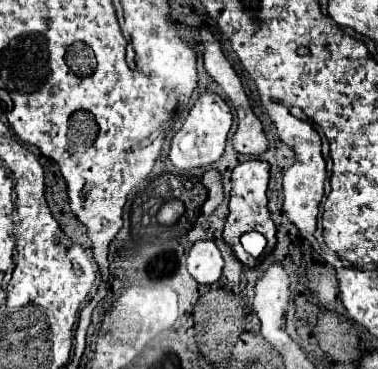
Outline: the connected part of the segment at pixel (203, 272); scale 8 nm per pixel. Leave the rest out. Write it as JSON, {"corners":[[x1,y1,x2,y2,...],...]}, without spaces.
{"corners":[[209,239,197,241,189,251,187,269,197,283,207,283,207,285,215,283,221,277,223,269,223,257,215,241]]}

